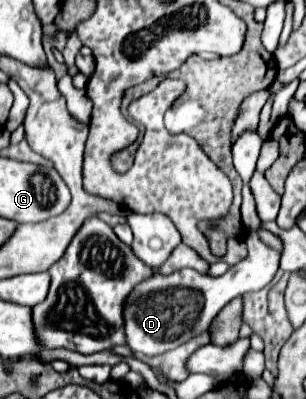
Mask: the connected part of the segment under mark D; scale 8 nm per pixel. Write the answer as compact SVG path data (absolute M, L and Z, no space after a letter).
M248 232L244 242L248 246L248 256L218 278L204 276L192 268L182 268L172 274L156 272L152 274L152 278L140 282L140 286L132 290L132 296L124 300L124 332L128 338L128 346L134 352L146 356L174 350L176 346L208 330L210 322L232 298L268 286L278 270L280 252L264 244L258 232Z

